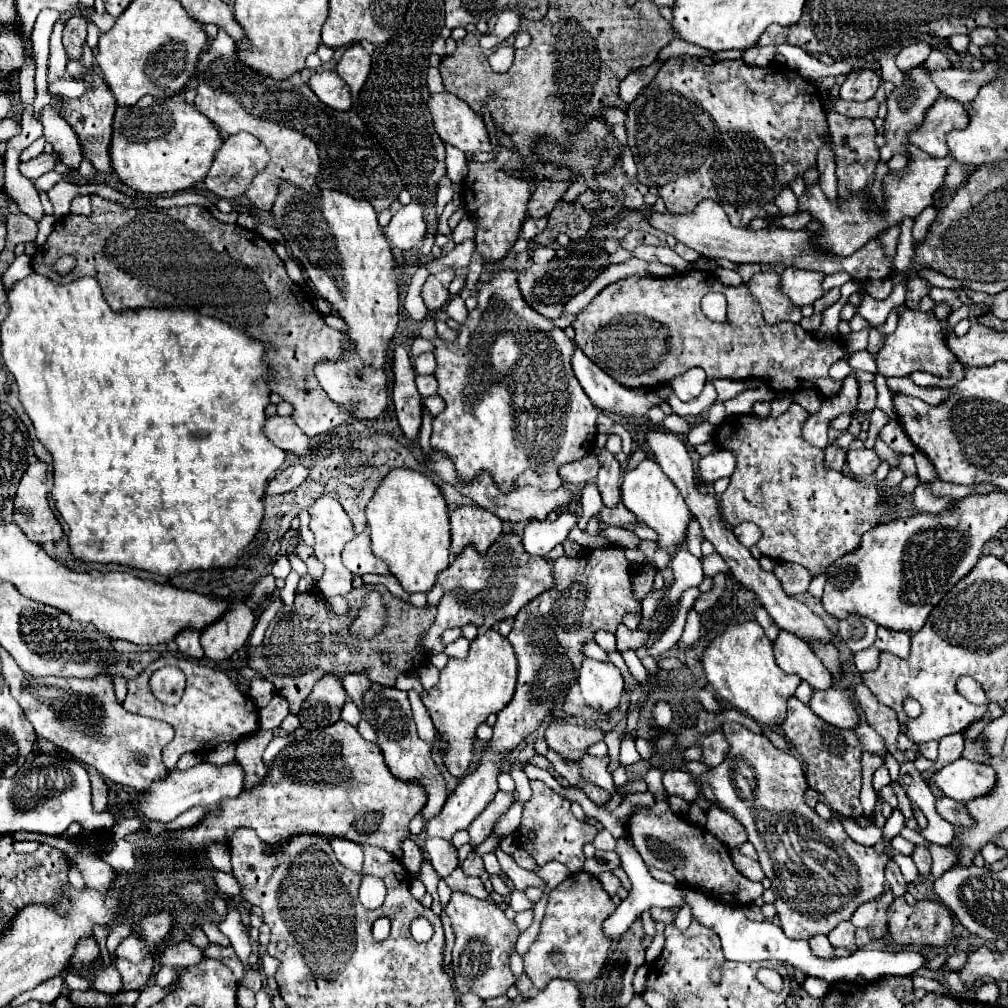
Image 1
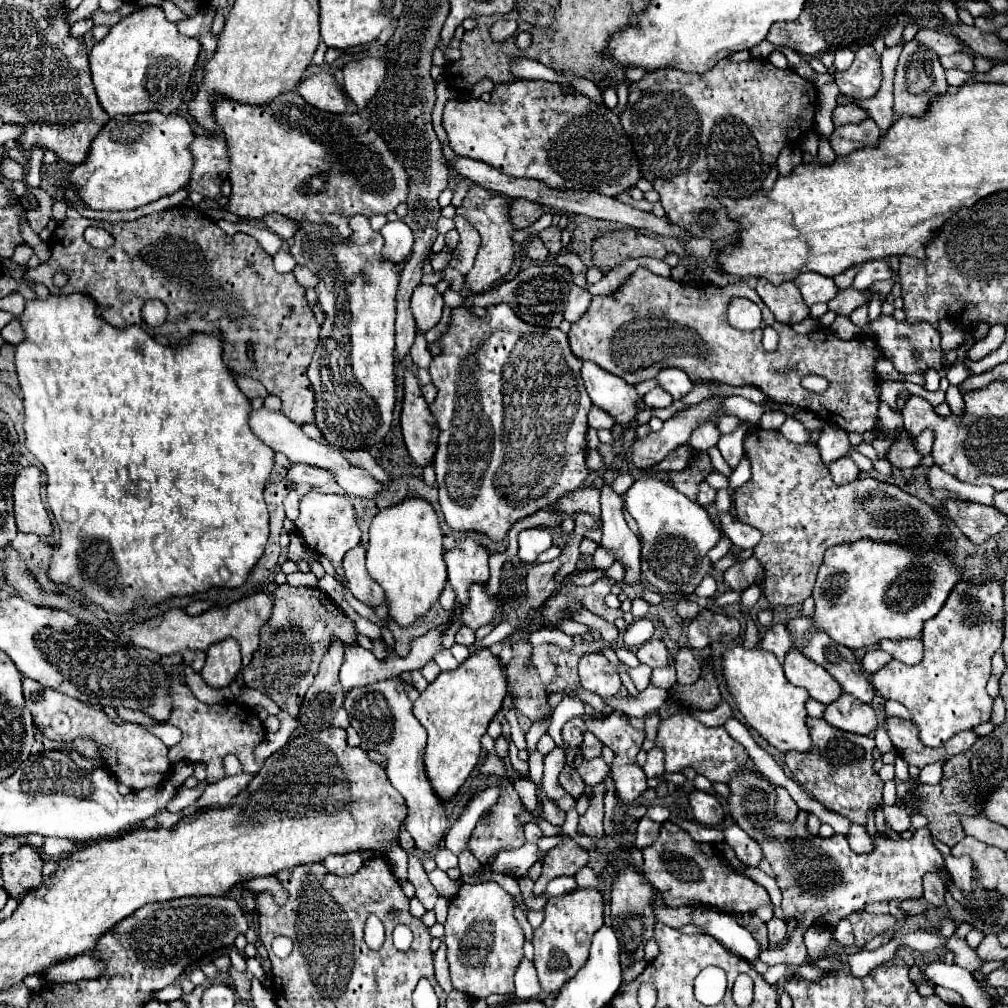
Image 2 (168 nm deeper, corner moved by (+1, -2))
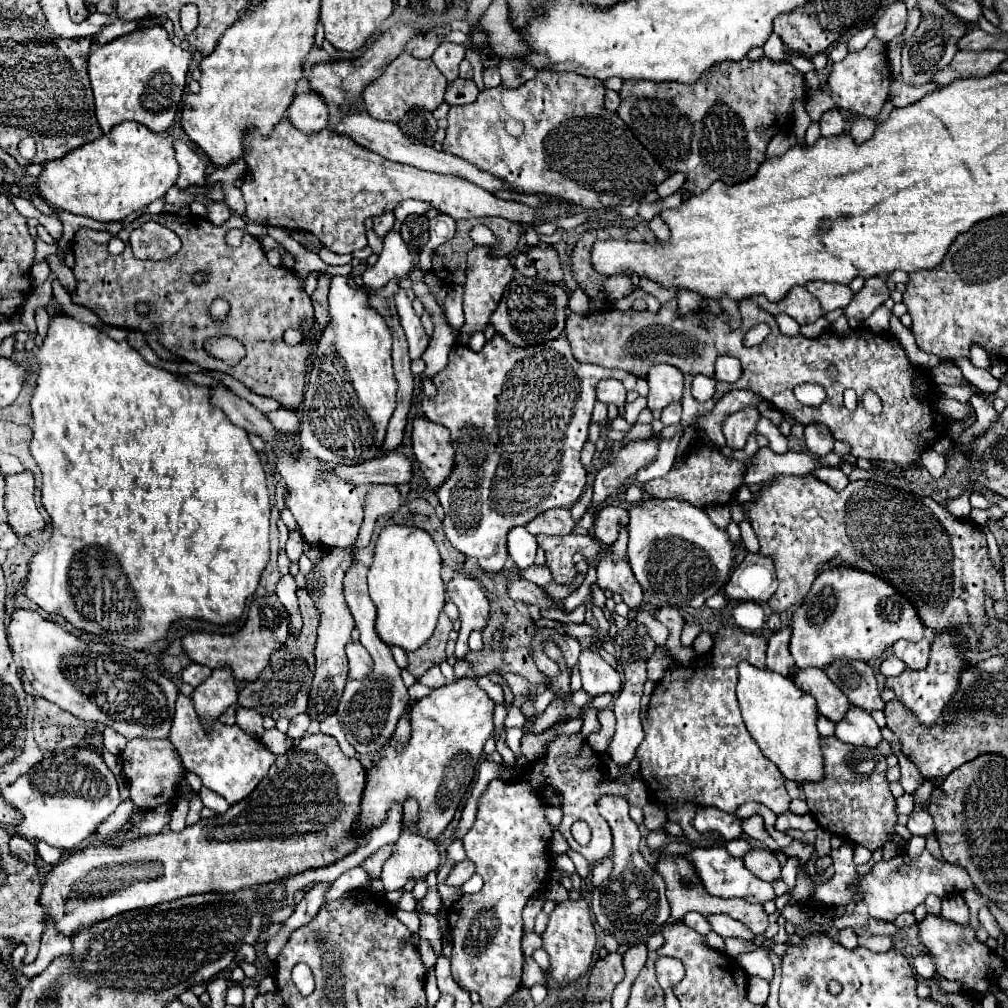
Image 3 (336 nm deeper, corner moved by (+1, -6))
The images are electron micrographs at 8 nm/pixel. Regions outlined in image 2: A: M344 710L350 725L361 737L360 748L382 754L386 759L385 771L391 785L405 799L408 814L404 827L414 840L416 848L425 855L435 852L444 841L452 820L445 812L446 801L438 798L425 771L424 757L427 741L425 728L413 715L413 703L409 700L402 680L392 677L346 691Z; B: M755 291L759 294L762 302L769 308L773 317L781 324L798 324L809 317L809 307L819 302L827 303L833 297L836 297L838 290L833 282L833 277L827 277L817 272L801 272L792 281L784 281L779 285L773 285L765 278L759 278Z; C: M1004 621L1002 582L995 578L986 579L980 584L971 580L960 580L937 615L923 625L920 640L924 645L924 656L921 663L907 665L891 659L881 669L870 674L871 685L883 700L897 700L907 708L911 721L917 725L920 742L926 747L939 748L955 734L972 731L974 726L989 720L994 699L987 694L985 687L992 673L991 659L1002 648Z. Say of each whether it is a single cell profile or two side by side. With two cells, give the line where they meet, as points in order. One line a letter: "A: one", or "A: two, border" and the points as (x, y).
A: one
B: two, border (792, 281), (800, 294), (808, 307)
C: one

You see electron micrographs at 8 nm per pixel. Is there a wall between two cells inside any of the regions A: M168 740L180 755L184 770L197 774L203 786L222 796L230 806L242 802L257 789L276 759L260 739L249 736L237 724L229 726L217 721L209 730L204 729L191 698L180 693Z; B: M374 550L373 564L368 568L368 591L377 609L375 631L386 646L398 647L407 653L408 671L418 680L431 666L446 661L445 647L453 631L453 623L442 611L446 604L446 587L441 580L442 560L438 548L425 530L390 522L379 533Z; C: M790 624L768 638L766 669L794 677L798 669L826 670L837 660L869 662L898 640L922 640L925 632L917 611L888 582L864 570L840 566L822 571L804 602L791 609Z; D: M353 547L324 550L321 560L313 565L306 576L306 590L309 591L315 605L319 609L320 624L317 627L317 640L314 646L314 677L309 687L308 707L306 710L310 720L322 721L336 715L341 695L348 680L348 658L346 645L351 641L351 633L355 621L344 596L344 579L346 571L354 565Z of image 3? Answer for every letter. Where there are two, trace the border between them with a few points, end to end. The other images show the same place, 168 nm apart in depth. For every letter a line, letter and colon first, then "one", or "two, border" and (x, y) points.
A: one
B: two, border (441, 610), (438, 613), (430, 638), (416, 649), (407, 653)
C: two, border (789, 626), (788, 650), (797, 669)
D: one

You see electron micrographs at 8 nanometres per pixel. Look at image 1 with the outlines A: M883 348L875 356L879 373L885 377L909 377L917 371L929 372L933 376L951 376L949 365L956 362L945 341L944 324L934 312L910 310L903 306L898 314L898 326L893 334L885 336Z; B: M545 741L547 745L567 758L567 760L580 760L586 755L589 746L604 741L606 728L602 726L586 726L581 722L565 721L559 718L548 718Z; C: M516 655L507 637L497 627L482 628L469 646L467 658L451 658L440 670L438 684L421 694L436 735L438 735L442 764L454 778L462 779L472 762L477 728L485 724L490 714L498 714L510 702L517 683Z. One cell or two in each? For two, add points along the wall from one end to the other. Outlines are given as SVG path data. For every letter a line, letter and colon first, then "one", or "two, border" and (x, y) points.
A: one
B: one
C: one

